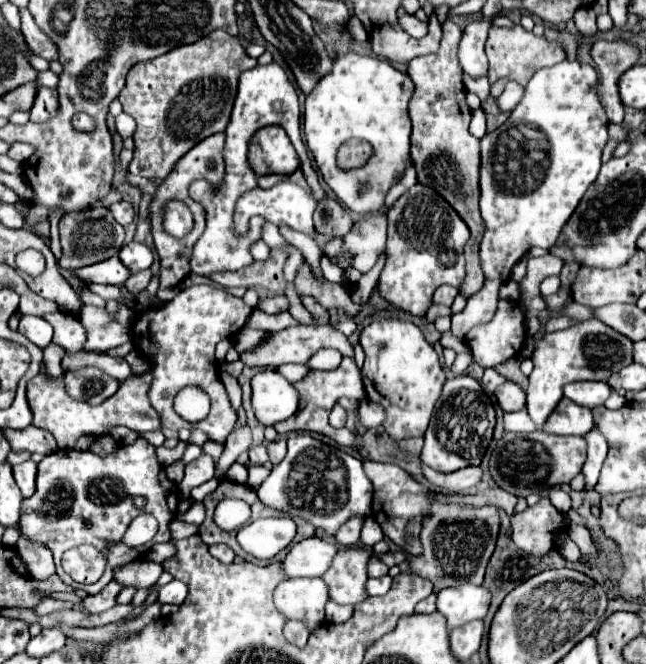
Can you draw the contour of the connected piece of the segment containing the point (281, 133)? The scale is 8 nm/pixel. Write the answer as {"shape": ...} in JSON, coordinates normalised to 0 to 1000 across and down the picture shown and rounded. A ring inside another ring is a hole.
{"shape":[[[416,188],[385,212],[385,245],[398,264],[450,264],[463,252],[463,236],[441,194],[435,188]]]}

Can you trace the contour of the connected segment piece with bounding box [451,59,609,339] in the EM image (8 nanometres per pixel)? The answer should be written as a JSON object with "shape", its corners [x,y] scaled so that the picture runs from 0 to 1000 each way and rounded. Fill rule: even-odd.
{"shape":[[[868,92],[856,101],[834,104],[813,131],[813,146],[791,167],[782,188],[754,200],[745,209],[745,324],[751,333],[751,354],[745,363],[745,396],[751,408],[751,429],[723,450],[723,462],[701,474],[698,502],[711,511],[735,492],[757,486],[769,465],[769,441],[779,423],[791,417],[794,399],[825,372],[853,375],[868,342],[878,336],[912,279],[924,270],[930,252],[930,230],[940,215],[940,176],[921,140],[924,110],[912,95]]]}

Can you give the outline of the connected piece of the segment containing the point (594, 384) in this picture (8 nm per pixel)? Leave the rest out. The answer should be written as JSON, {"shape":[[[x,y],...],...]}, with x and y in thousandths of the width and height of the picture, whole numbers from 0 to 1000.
{"shape":[[[893,574],[875,583],[875,598],[881,598],[893,610],[921,616],[940,604],[946,589],[949,586],[943,583],[943,577],[933,574]]]}

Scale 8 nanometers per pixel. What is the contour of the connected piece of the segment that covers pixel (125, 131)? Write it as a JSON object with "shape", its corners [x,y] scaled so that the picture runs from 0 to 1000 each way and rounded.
{"shape":[[[197,170],[181,173],[181,200],[193,209],[193,206],[203,206],[206,197],[209,197],[209,179],[200,176]]]}

